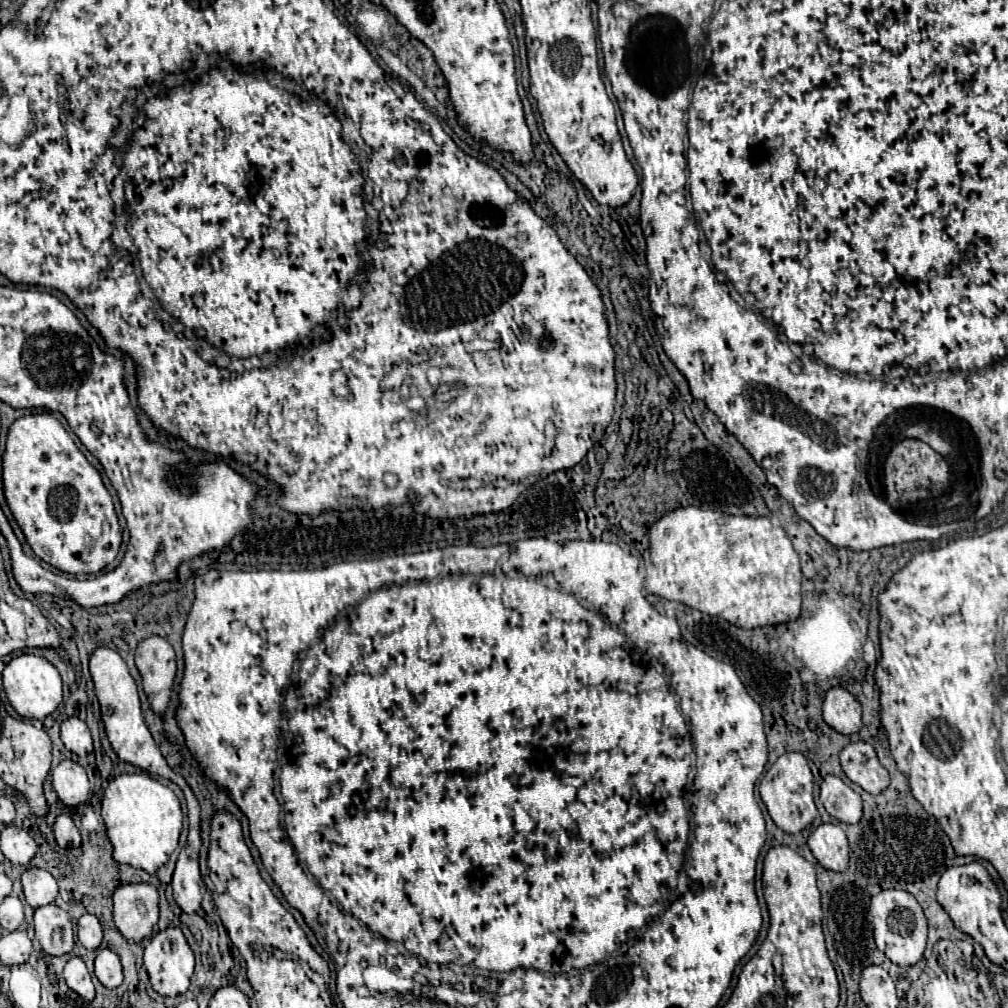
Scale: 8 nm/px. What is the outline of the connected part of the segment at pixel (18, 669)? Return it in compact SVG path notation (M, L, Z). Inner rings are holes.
M37 655L13 657L3 669L3 689L13 709L21 717L27 717L27 719L45 719L57 709L63 697L59 671L47 659L37 657Z

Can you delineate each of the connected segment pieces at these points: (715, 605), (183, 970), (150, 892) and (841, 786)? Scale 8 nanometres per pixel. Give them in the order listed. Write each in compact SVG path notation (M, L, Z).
M699 507L677 509L663 515L649 533L651 561L647 565L647 593L679 601L707 615L721 617L731 625L753 629L795 621L801 611L801 567L799 555L783 531L767 517L723 515Z
M165 929L159 931L145 947L145 969L149 973L149 981L151 987L163 995L163 997L175 997L175 995L183 995L189 989L189 981L193 975L193 967L195 967L195 957L193 951L185 939L185 935L181 933L181 929Z
M121 885L113 893L113 921L119 933L131 941L143 941L159 919L159 895L153 885Z
M835 775L823 779L819 799L827 813L841 823L857 823L861 819L861 797Z

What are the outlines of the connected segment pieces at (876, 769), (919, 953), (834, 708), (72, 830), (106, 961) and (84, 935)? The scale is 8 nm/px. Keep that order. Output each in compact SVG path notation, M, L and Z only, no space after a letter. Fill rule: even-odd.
M865 741L849 743L841 751L841 767L853 783L861 785L871 795L879 795L889 785L887 769L879 763L873 745Z
M881 891L871 899L869 915L873 923L873 935L879 951L883 951L891 963L895 965L915 965L923 959L923 951L927 945L927 919L923 915L921 905L909 891Z
M833 687L823 701L823 719L835 731L853 735L861 729L861 705L847 689Z
M59 815L55 825L53 825L53 835L59 847L69 849L69 847L79 847L81 845L81 835L79 829L75 827L73 819L69 815Z
M103 949L103 951L97 953L97 957L95 957L95 975L109 989L115 989L123 983L121 961L111 949Z
M83 915L77 921L77 939L87 949L97 949L103 941L103 929L95 915Z

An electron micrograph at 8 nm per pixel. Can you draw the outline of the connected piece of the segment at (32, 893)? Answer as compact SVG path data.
M37 867L27 869L21 875L21 885L23 885L25 901L33 909L43 907L43 905L51 905L57 897L57 881L45 869L37 869Z

